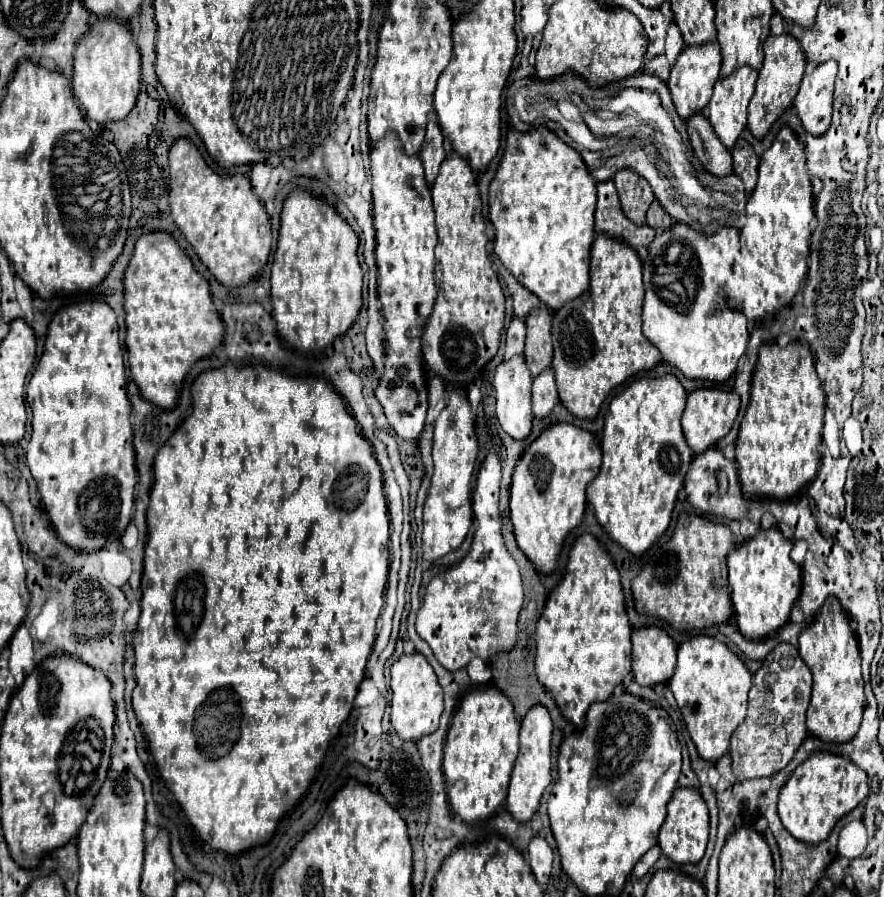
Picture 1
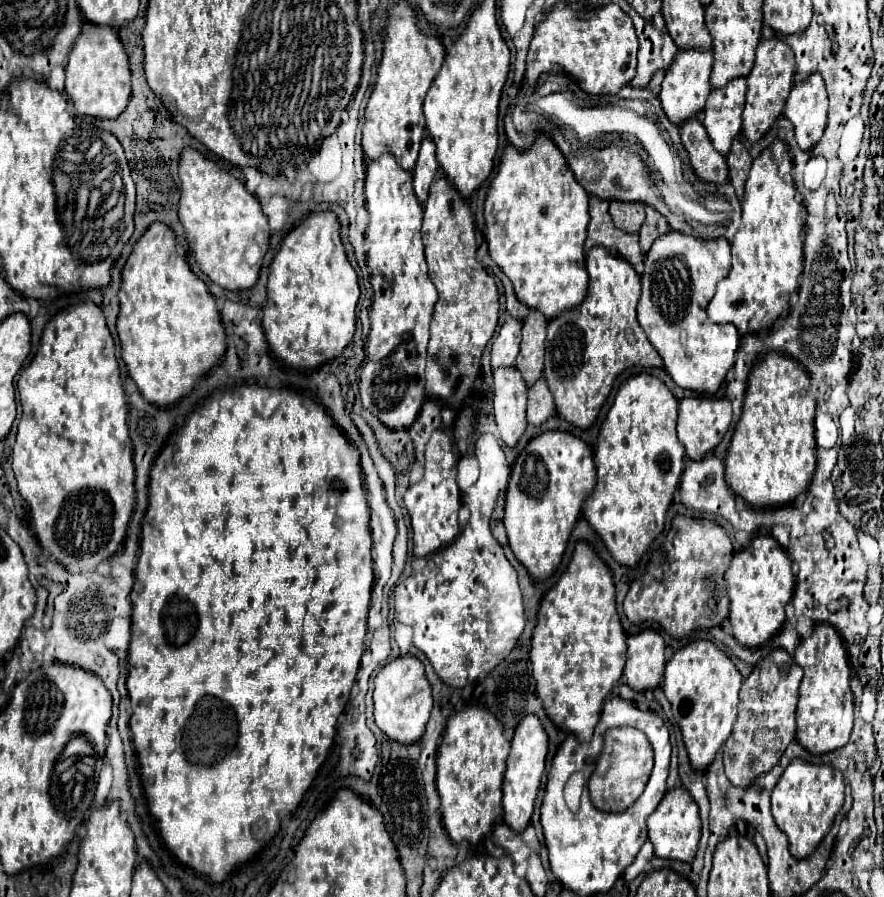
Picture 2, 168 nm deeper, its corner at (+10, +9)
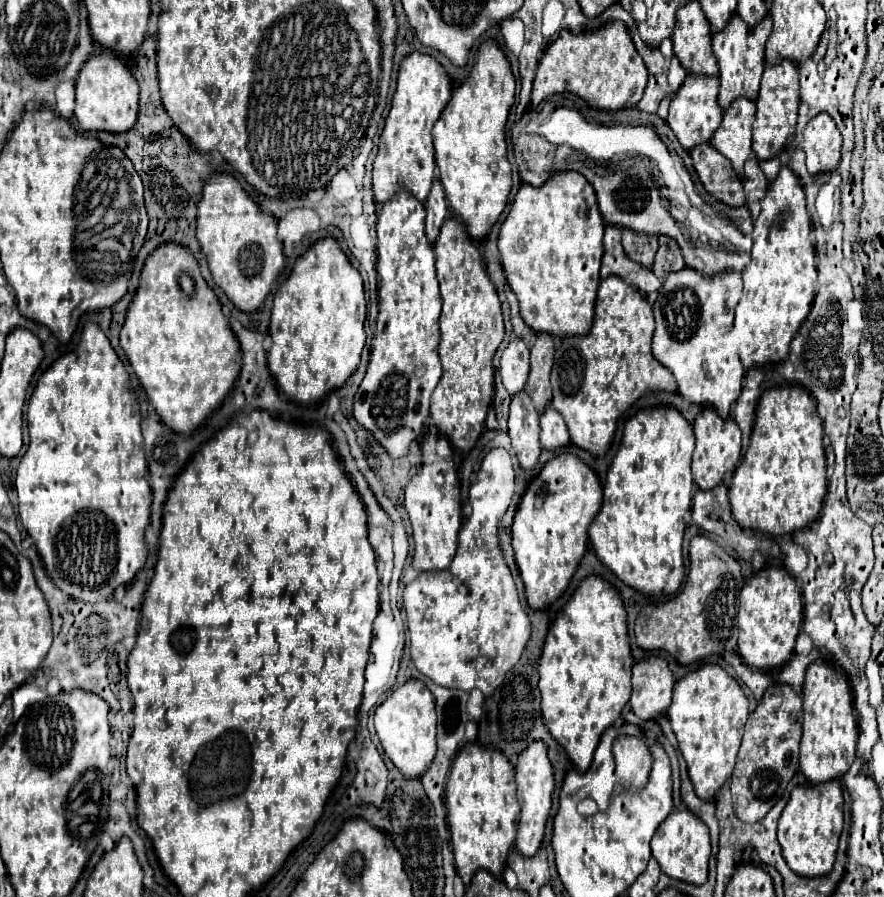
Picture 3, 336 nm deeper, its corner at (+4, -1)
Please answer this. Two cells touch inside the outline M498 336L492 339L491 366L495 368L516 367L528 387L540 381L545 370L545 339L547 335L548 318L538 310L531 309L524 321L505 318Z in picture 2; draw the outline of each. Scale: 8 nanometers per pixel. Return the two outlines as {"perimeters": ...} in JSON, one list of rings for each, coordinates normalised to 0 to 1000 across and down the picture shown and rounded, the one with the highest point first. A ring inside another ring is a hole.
{"perimeters":[[[[601,344],[590,358],[590,380],[583,409],[597,431],[611,425],[617,412],[617,378],[620,355],[609,346]]],[[[576,351],[571,357],[563,375],[557,378],[555,408],[558,411],[583,409],[584,398],[588,392],[590,358]]]]}

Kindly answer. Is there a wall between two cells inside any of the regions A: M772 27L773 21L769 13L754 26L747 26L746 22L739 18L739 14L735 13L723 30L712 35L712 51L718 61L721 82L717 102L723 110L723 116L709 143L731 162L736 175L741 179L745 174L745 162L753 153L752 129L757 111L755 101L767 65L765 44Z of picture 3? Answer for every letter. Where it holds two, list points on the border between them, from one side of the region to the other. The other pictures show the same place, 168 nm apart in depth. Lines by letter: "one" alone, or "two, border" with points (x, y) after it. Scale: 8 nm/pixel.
A: two, border (754, 101), (747, 97), (737, 97), (723, 111)

